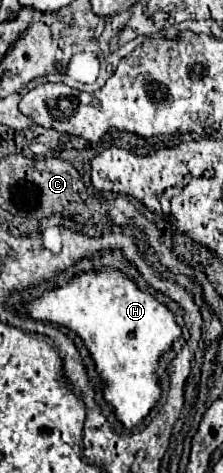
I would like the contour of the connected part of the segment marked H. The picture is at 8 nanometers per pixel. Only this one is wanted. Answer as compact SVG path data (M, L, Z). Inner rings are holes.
M113 269L81 273L65 287L45 291L33 303L19 307L19 311L39 321L65 325L85 341L107 385L103 397L113 405L117 419L127 429L149 415L161 397L155 375L157 359L181 337L181 327L167 307L157 303L147 291L141 291L125 273Z

